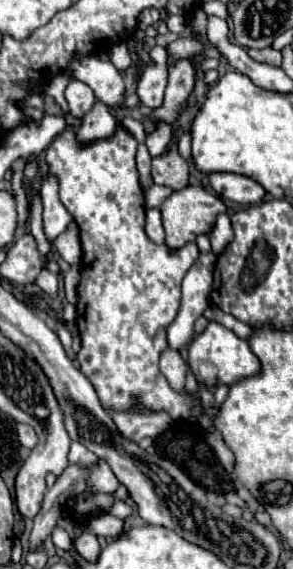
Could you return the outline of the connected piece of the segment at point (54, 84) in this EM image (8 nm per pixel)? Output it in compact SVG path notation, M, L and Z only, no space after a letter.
M61 73L61 75L55 75L55 77L47 83L47 87L45 87L45 93L51 95L51 97L57 101L57 105L61 107L63 113L69 111L69 109L67 109L67 101L65 101L65 97L63 97L63 91L65 91L65 87L67 87L67 81L69 81L69 75L67 75L67 73Z

